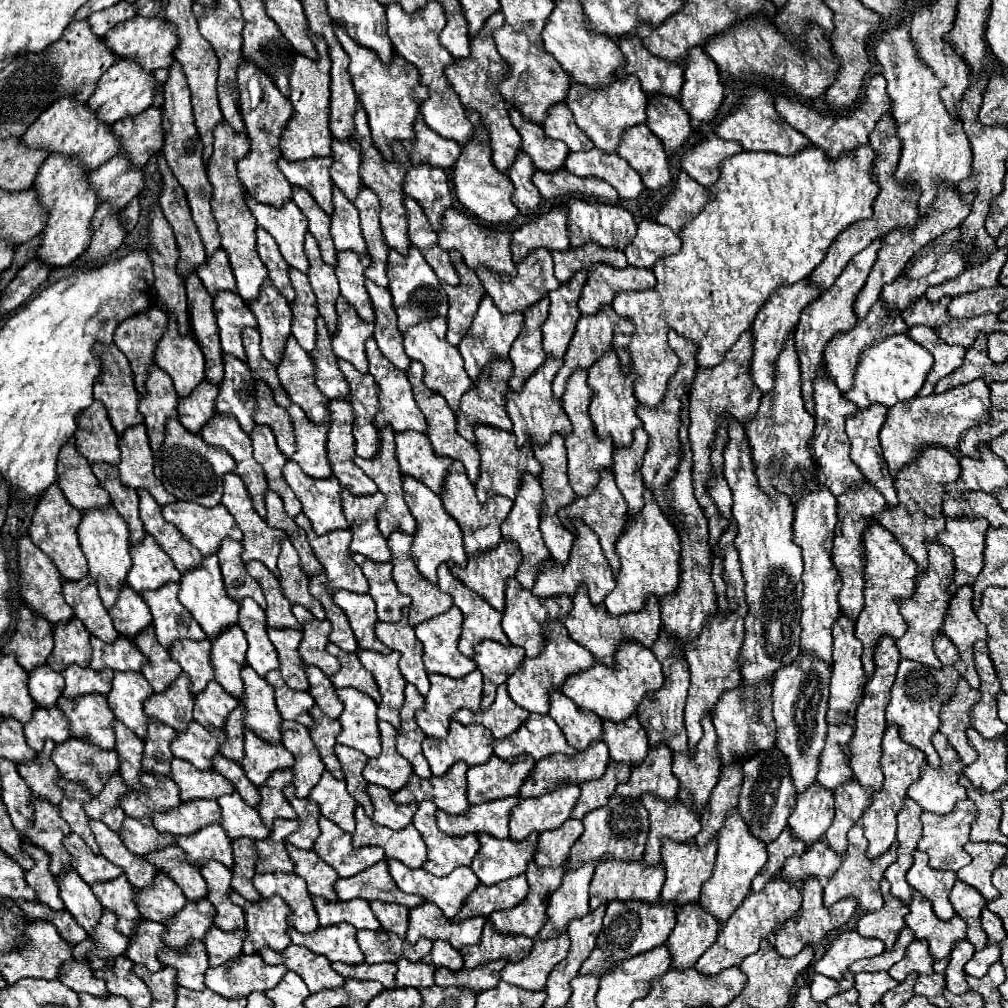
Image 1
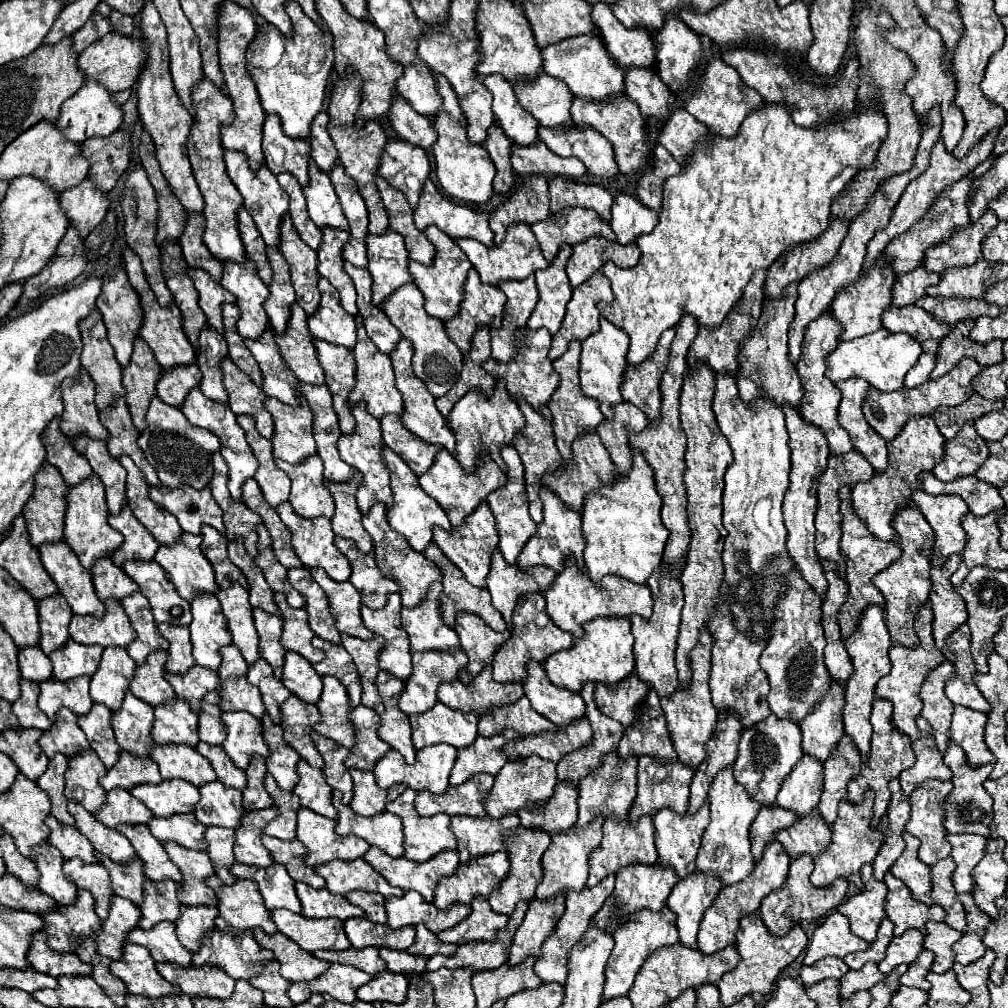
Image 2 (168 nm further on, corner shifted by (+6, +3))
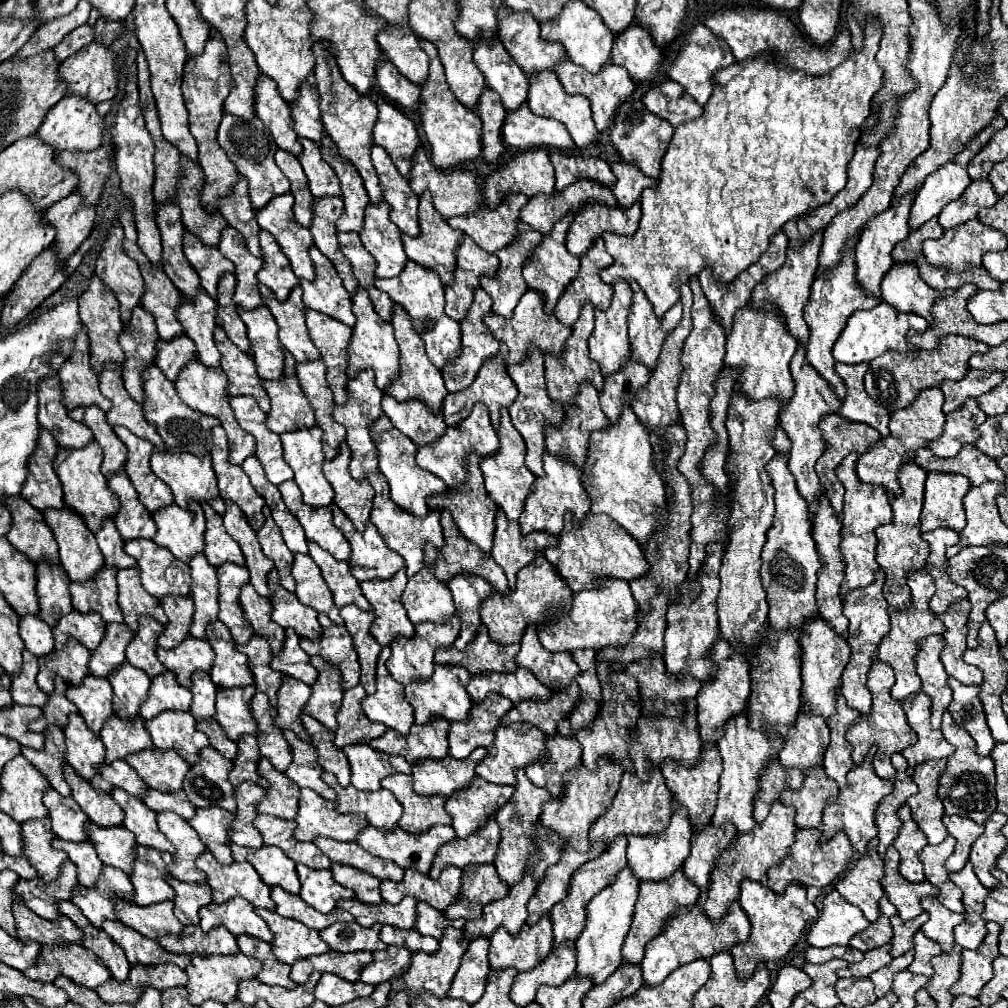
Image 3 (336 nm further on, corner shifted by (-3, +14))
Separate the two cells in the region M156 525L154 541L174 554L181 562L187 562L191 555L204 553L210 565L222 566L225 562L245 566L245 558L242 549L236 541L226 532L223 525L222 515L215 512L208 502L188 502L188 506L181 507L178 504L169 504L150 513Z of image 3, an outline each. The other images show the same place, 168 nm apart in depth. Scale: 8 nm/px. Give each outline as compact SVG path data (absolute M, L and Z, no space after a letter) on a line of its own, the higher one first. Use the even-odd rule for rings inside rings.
M188 502L185 507L169 504L150 516L156 525L153 540L158 546L187 563L191 555L203 553L205 517L199 502Z
M199 502L205 517L204 550L203 553L210 565L222 566L225 562L245 566L242 549L226 532L222 515L215 512L208 502Z

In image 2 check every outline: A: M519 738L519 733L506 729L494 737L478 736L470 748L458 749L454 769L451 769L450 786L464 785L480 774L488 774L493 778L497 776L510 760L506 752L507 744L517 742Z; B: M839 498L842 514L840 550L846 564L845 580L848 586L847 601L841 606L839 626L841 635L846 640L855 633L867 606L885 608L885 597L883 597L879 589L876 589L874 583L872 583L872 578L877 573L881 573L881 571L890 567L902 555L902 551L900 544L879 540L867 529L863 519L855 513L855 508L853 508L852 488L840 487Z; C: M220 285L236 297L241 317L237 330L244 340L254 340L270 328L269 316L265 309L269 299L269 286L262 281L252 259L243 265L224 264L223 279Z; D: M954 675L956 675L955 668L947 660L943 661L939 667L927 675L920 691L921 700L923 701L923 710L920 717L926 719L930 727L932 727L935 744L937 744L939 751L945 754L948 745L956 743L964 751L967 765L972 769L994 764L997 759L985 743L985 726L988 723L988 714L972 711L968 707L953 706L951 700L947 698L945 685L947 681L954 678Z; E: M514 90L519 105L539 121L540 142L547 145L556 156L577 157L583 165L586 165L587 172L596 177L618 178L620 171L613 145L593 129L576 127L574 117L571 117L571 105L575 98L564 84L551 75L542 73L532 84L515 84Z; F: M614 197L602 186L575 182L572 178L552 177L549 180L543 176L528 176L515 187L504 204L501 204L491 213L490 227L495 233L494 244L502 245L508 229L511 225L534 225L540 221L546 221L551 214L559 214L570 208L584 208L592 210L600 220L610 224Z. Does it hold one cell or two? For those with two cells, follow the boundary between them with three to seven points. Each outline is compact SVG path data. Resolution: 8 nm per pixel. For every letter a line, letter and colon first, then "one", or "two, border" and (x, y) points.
A: one
B: one
C: one
D: two, border (954, 706), (951, 713), (949, 731), (952, 742)
E: two, border (540, 126), (558, 127), (561, 130), (569, 130), (576, 127)
F: two, border (548, 180), (549, 210), (552, 213)

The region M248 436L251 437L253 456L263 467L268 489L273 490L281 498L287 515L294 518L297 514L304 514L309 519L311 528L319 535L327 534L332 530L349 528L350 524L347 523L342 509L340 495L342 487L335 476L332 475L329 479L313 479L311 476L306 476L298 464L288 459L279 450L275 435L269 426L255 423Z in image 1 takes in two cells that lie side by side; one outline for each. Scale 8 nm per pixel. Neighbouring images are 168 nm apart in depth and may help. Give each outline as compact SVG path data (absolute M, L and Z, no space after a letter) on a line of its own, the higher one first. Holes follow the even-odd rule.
M255 423L248 436L251 437L253 456L263 467L268 489L281 498L287 515L297 517L297 514L302 513L302 505L285 480L283 468L288 458L279 450L271 428Z
M287 459L283 468L285 480L302 505L302 514L309 519L311 528L319 535L332 530L348 529L343 514L339 480L335 476L329 479L313 479L302 472L301 467Z

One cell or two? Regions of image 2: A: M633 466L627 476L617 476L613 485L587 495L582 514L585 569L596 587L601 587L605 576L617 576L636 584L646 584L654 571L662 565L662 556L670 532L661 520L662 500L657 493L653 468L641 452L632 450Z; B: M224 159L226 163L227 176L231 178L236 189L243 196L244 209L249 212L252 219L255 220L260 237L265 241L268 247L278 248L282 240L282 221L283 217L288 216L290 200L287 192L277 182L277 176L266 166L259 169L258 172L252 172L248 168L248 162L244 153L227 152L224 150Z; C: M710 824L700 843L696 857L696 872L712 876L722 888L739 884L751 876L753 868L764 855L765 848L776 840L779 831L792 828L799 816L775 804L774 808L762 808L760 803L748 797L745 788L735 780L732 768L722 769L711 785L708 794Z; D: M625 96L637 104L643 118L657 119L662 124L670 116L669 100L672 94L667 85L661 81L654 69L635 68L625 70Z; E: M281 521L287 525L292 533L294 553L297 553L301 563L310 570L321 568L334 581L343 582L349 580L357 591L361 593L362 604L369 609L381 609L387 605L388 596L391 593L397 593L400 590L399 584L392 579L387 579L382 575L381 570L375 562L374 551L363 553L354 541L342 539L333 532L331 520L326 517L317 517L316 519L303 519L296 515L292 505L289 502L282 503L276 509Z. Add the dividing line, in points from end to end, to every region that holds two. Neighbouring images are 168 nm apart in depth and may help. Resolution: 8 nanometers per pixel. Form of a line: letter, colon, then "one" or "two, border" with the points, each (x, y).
A: one
B: one
C: two, border (761, 807), (749, 829), (750, 853), (756, 863)
D: one
E: two, border (336, 536), (333, 540), (334, 544), (344, 554), (349, 563), (349, 579)

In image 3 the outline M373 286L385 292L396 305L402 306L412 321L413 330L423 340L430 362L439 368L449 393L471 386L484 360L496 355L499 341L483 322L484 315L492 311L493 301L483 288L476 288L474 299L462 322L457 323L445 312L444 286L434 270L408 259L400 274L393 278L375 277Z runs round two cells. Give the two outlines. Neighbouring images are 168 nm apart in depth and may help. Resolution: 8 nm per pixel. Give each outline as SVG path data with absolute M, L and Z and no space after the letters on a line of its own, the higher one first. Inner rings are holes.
M408 259L400 274L393 278L375 277L373 286L385 292L396 305L402 306L412 321L413 330L423 340L430 362L442 371L442 368L461 354L460 323L452 320L445 312L444 286L440 276L434 270Z
M476 288L473 302L468 308L464 320L460 322L461 354L458 355L457 358L449 361L441 371L446 390L448 390L449 393L455 393L471 386L472 381L476 378L476 374L478 374L478 370L480 370L480 366L482 366L484 360L492 357L492 355L496 355L499 350L499 341L494 339L490 328L483 322L484 315L492 311L492 306L493 301L492 298L490 298L490 295L485 293L483 288Z

